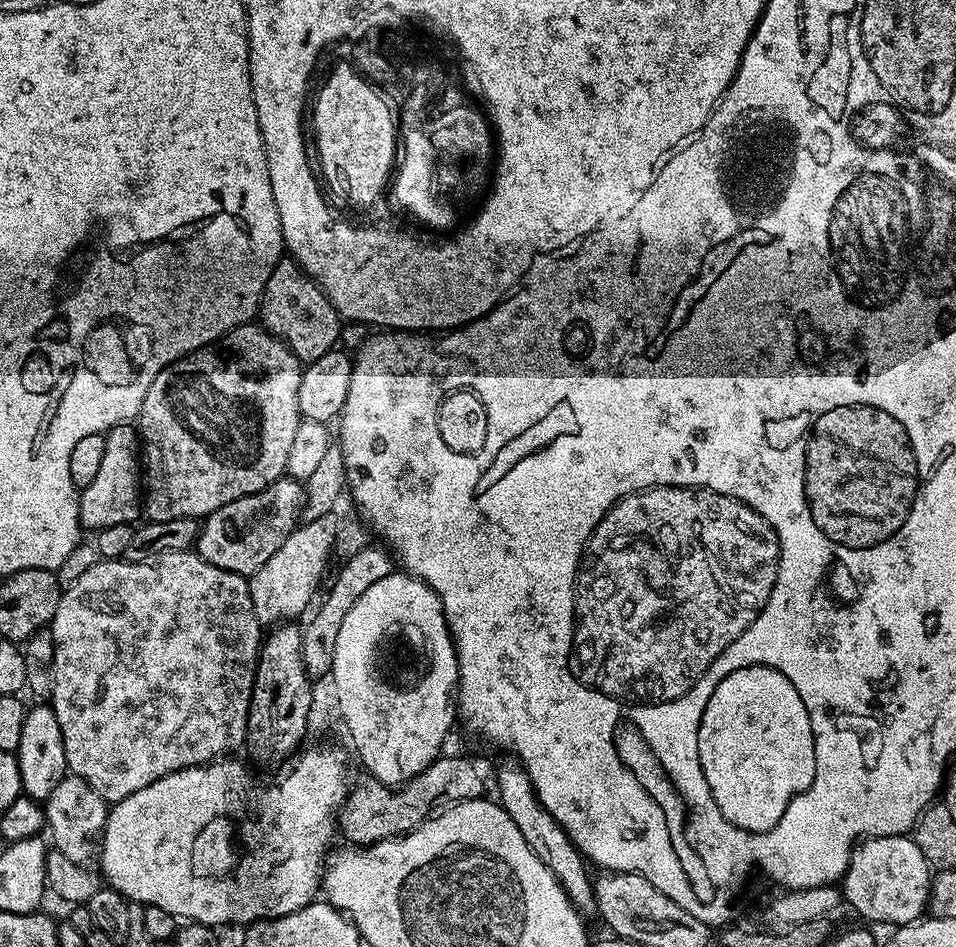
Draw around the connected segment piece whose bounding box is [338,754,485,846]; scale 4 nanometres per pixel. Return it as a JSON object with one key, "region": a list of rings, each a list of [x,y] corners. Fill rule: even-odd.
{"region":[[[441,755],[439,760],[426,766],[422,774],[395,788],[381,780],[363,778],[351,785],[338,813],[338,832],[352,846],[377,844],[391,836],[405,836],[444,805],[454,805],[462,800],[478,800],[485,795],[484,780],[480,772],[464,756]]]}

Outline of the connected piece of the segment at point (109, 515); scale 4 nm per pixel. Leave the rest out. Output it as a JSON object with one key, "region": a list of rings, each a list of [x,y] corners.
{"region":[[[131,423],[116,424],[103,433],[102,463],[94,482],[79,493],[80,523],[85,529],[99,530],[106,526],[132,524],[142,516],[142,464],[138,453],[142,441]]]}

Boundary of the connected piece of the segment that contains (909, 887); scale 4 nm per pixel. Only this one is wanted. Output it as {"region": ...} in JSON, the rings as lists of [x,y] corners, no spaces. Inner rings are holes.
{"region":[[[911,835],[873,836],[865,839],[853,851],[852,861],[842,877],[842,891],[847,907],[852,907],[864,920],[877,920],[880,924],[892,924],[891,926],[913,924],[925,915],[929,907],[932,876],[926,858]]]}

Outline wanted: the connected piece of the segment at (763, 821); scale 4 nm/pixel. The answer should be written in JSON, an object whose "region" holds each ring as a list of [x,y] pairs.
{"region":[[[743,667],[718,684],[699,724],[698,752],[718,808],[729,822],[748,832],[768,832],[781,820],[793,797],[813,784],[816,755],[809,714],[794,684],[776,668]]]}

